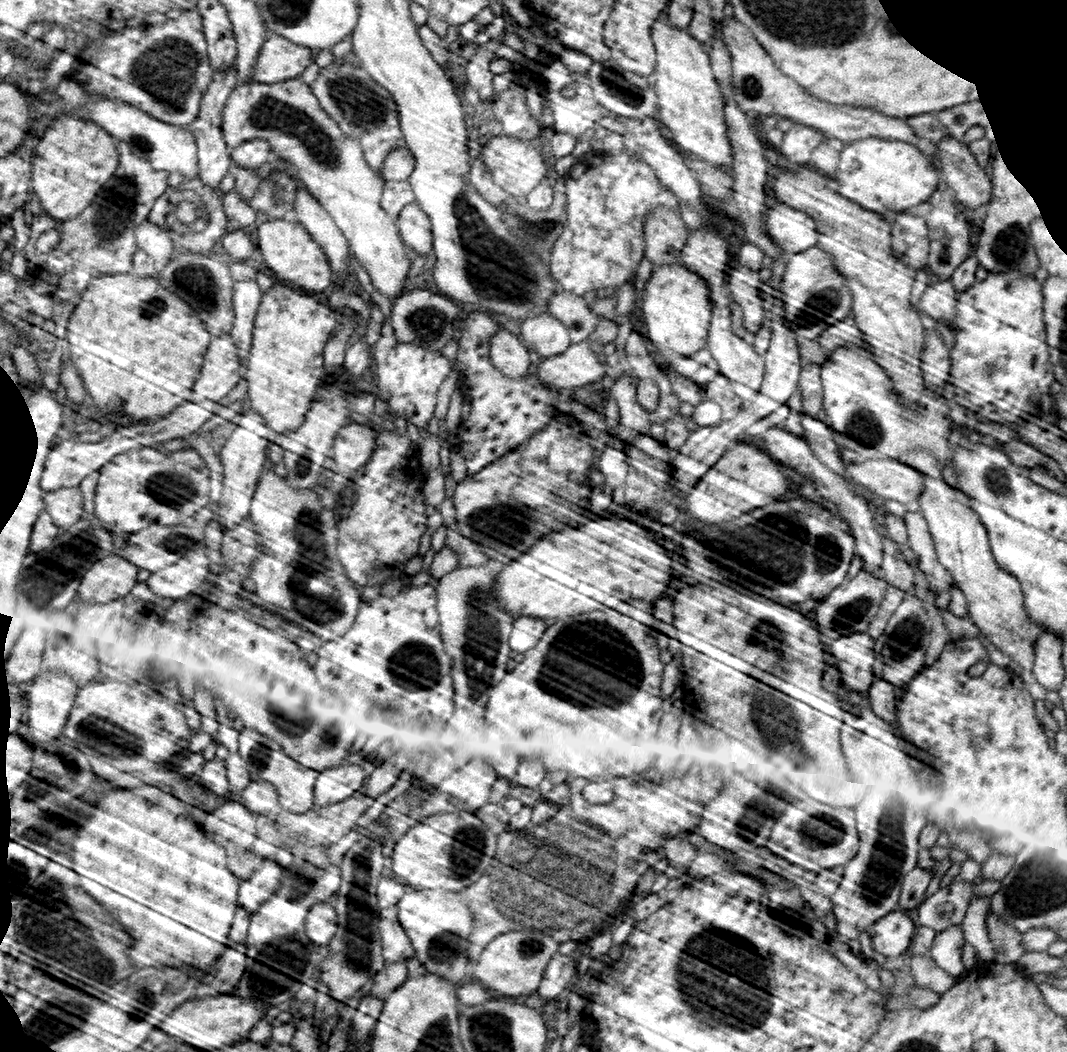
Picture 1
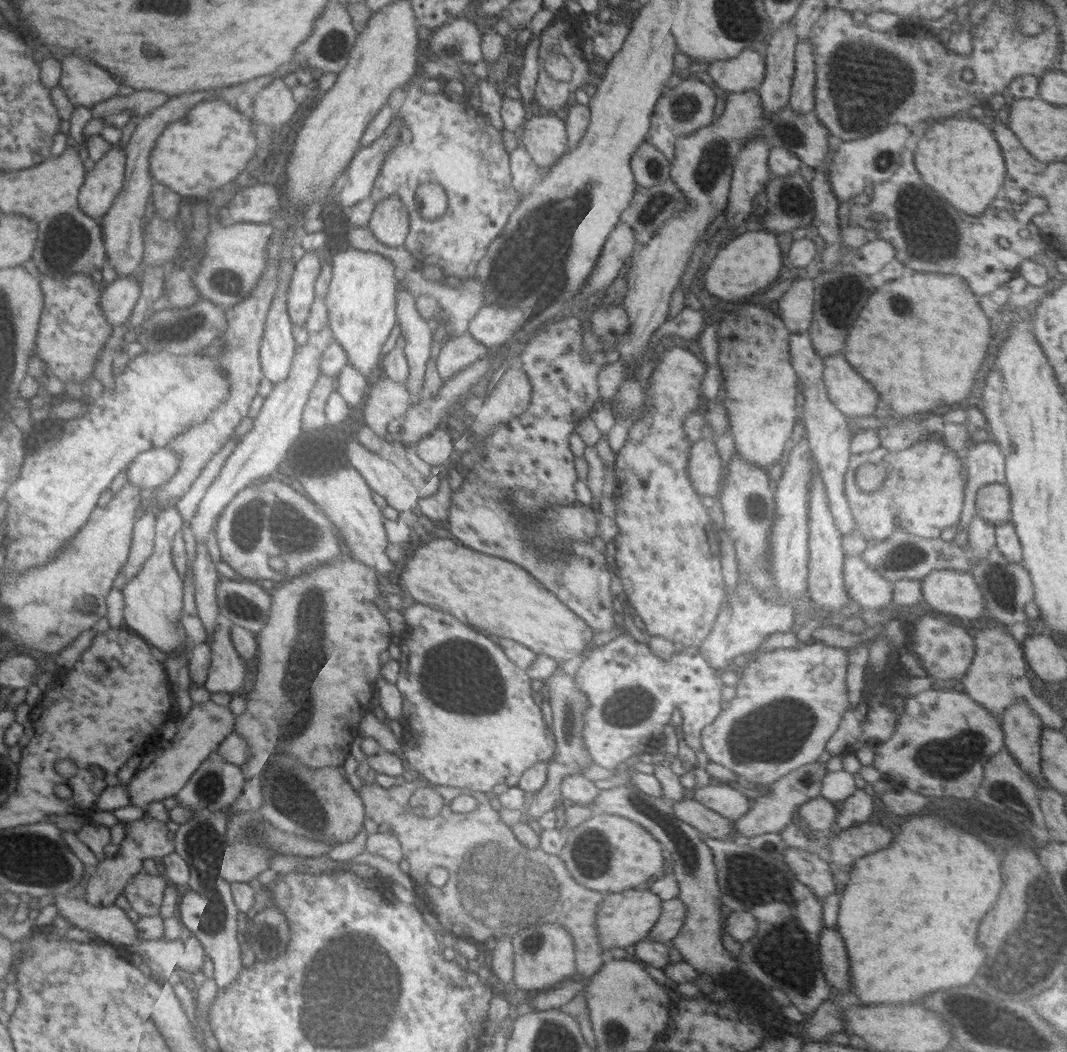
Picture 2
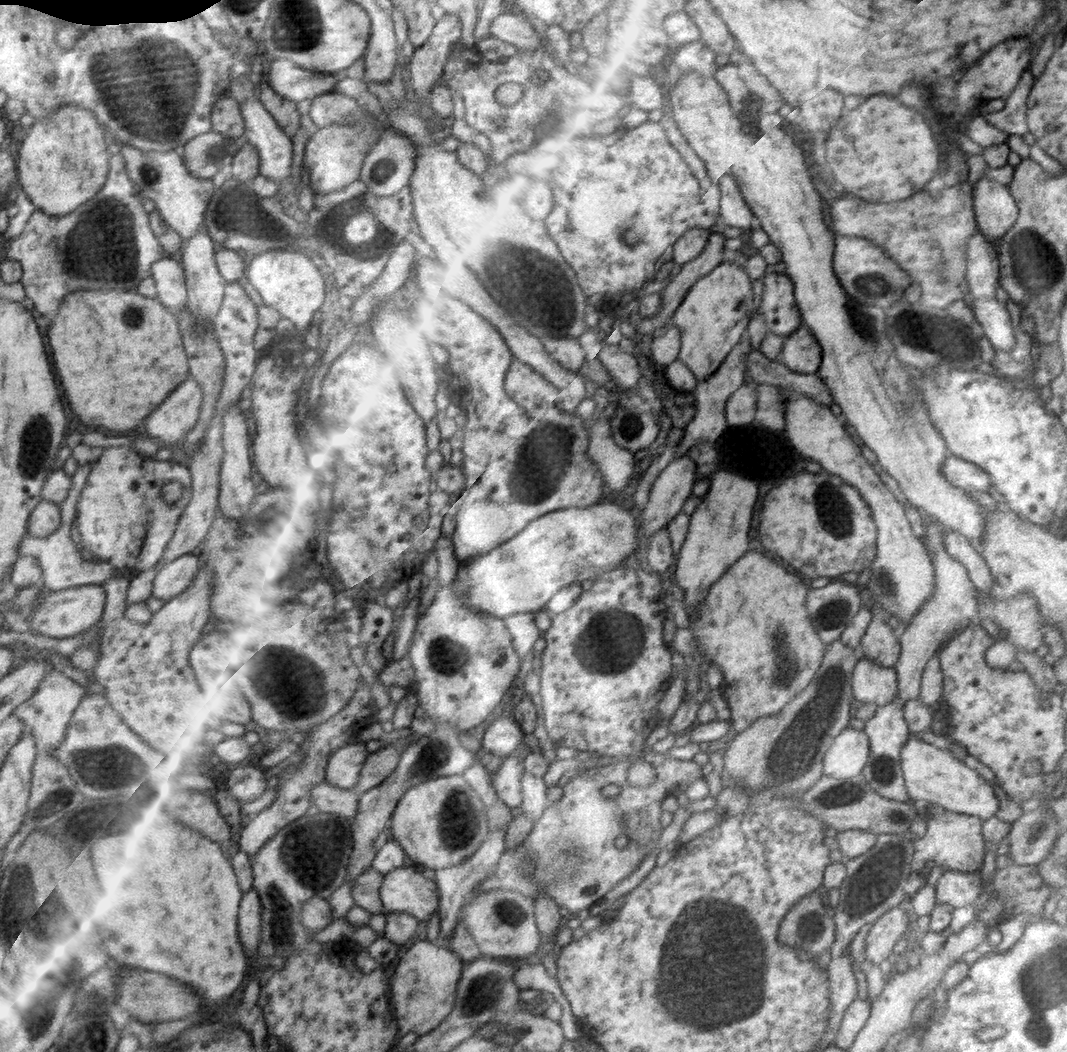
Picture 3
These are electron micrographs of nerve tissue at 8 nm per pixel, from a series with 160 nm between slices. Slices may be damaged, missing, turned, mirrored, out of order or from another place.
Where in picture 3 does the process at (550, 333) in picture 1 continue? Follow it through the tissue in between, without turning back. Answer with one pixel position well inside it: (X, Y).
(569, 352)

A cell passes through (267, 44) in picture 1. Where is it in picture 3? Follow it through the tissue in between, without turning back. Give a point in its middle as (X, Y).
(295, 84)

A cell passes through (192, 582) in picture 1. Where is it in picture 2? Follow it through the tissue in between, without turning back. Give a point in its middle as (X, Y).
(867, 591)

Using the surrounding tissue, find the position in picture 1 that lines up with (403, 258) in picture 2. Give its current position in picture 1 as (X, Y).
(650, 282)

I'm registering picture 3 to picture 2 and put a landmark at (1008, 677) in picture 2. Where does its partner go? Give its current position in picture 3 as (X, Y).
(34, 686)

